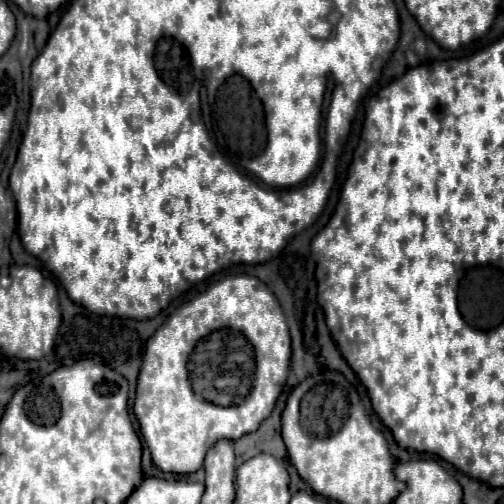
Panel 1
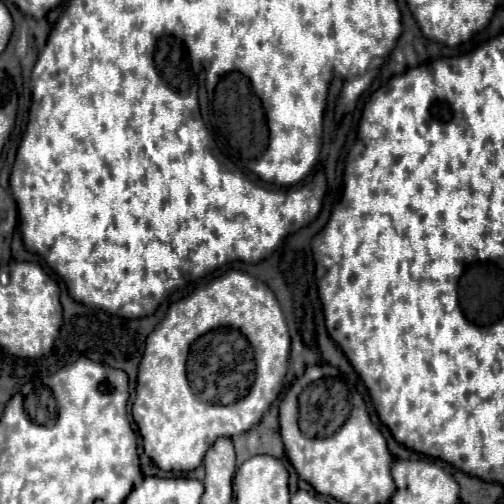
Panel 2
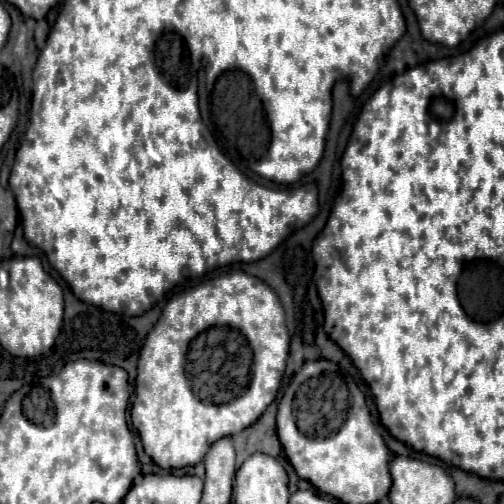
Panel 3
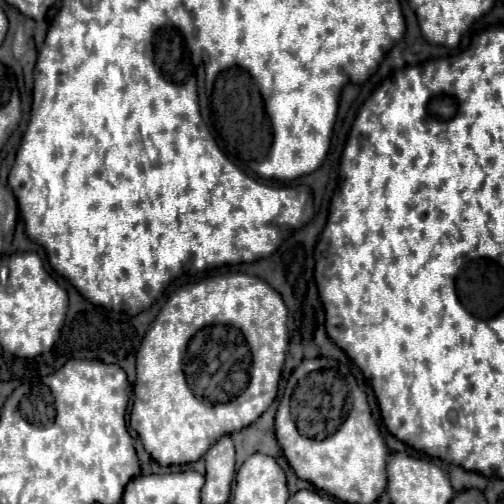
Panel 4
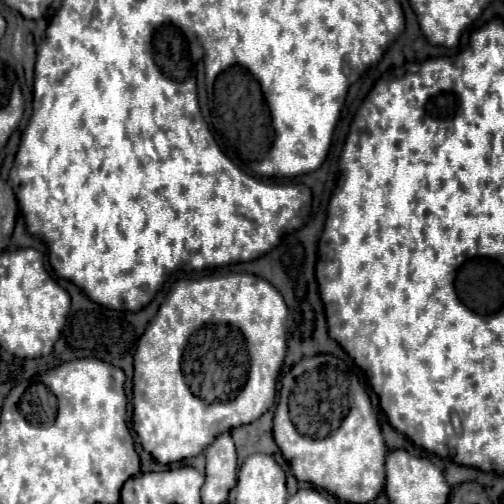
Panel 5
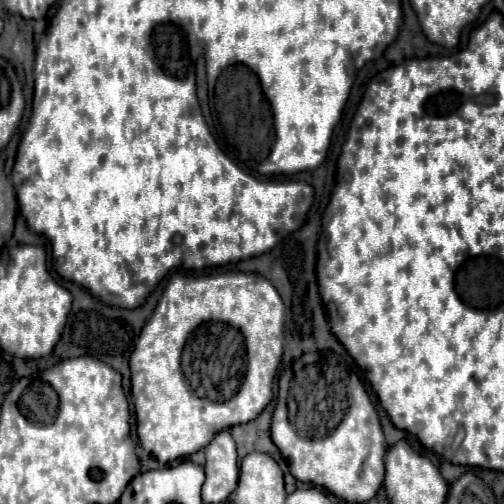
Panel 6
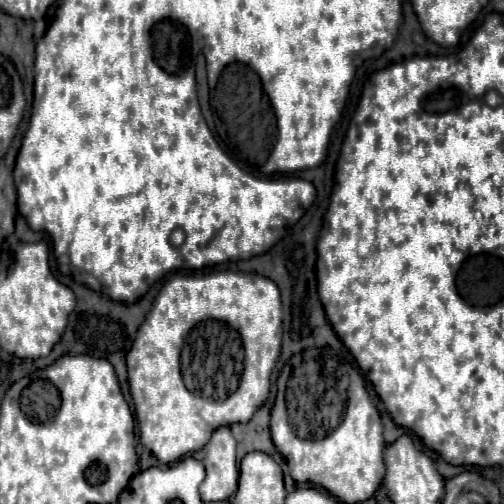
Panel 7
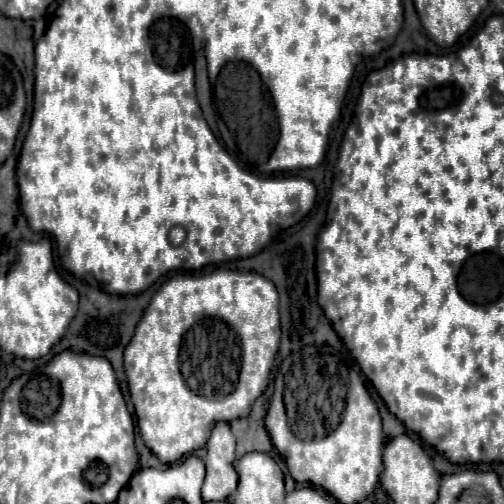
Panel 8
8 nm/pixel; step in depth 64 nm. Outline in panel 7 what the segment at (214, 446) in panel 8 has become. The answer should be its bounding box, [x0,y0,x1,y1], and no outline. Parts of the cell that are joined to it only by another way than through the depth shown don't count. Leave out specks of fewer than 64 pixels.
[200,426,238,502]

